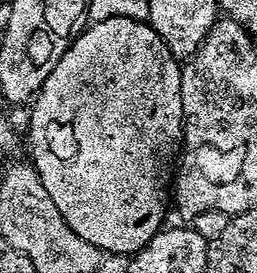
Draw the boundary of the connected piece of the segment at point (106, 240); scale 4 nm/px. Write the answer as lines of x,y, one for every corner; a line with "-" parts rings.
109,17
103,21
94,21
83,32
80,30
68,42
65,53
53,65
53,73
45,77
41,89
36,93
29,107
29,132
31,131
31,159
35,171
41,177
53,205
68,223
69,229
84,238
89,244
99,247
103,253
114,253
120,257
130,256
145,246
164,226
163,198
168,198
169,172
173,167
171,154
176,154
183,133
183,110
181,109
181,63
173,52
161,41
161,37
152,29
150,23
133,17

